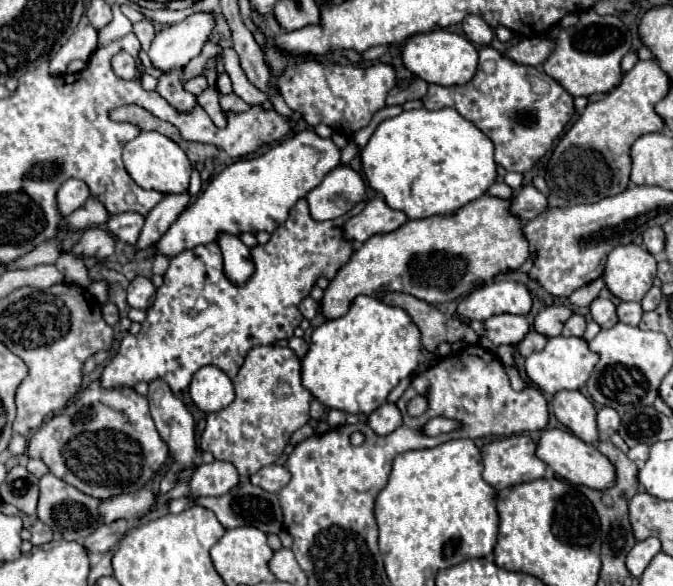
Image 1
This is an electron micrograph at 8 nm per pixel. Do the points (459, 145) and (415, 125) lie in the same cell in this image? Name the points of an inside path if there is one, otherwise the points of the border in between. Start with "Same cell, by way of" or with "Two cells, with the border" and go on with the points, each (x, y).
Same cell, by way of (439, 132)

